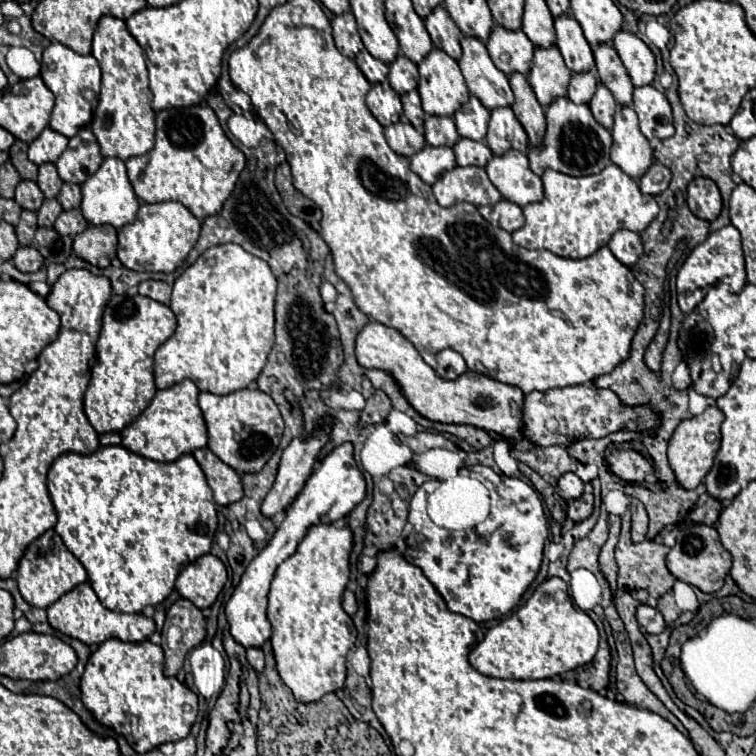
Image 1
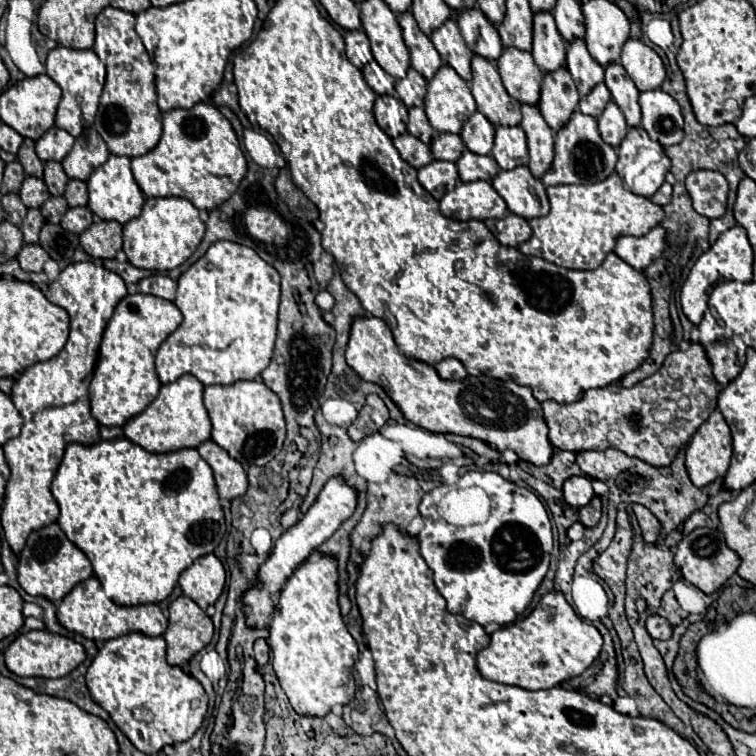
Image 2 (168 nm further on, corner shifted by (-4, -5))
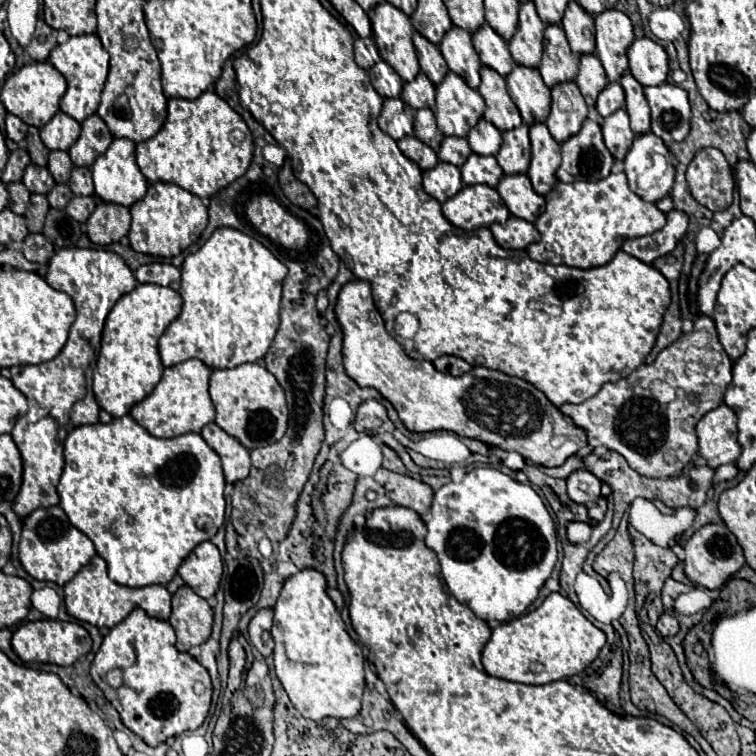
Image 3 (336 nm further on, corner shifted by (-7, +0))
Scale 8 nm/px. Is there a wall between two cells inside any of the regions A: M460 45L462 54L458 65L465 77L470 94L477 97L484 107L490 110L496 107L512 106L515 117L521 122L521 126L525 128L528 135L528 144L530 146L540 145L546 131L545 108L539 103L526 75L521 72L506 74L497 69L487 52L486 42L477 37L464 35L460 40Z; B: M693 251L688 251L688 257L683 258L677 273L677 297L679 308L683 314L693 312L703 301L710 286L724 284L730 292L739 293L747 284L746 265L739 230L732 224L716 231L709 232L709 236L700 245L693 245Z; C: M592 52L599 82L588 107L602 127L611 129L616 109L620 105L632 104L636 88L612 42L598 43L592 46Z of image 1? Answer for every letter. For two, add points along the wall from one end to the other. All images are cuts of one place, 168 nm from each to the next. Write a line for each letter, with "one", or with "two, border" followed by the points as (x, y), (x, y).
A: two, border (508, 74), (507, 80), (514, 98), (512, 106)
B: one
C: two, border (599, 81), (610, 92), (618, 105)

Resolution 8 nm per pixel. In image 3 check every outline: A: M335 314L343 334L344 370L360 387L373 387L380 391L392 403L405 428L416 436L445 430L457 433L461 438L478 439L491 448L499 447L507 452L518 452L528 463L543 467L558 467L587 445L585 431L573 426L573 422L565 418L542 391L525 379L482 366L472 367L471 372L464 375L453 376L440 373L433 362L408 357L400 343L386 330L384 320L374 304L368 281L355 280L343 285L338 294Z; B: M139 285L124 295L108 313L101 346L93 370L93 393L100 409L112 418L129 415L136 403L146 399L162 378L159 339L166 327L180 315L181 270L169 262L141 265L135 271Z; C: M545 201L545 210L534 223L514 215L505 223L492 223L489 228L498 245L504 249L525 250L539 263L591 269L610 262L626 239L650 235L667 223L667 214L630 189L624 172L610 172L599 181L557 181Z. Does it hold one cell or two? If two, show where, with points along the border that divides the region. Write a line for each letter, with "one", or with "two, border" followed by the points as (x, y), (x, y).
A: one
B: two, border (139, 284), (161, 284), (169, 286), (178, 292)
C: two, border (533, 223), (539, 233), (539, 238), (535, 242), (529, 243), (525, 249)

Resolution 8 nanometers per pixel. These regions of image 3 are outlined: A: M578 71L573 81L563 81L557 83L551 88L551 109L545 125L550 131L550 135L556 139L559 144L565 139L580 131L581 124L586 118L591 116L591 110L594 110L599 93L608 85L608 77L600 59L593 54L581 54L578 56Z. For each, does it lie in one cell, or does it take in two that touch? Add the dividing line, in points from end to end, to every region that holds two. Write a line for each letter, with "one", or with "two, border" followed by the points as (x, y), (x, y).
A: two, border (575, 80), (582, 95), (590, 110)

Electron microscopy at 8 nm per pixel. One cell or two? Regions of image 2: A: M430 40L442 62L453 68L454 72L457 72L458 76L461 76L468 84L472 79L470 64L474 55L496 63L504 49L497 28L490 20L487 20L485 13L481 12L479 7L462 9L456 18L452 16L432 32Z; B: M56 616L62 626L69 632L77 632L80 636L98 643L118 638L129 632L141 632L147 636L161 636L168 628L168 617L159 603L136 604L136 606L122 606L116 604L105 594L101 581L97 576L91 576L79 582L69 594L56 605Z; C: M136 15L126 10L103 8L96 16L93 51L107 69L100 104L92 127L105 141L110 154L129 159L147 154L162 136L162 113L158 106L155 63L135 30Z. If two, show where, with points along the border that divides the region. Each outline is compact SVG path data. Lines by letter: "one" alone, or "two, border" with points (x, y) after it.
A: two, border (455, 18), (460, 34), (473, 55)
B: one
C: one

